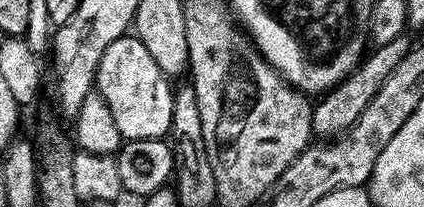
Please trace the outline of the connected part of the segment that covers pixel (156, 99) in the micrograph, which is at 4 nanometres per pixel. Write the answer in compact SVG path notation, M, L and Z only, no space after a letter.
M126 33L120 39L111 41L107 45L107 51L103 53L97 65L95 78L95 91L103 97L107 103L107 109L111 109L111 117L115 117L115 125L119 125L119 133L122 140L131 139L165 139L171 125L171 109L173 108L174 88L169 87L170 80L155 65L151 53L147 53L143 41L139 41L132 34Z

